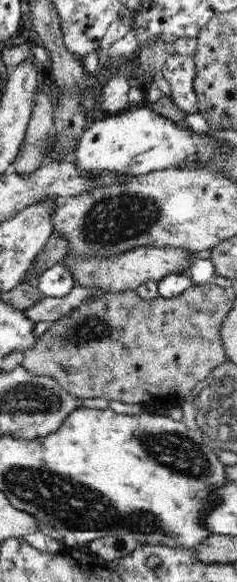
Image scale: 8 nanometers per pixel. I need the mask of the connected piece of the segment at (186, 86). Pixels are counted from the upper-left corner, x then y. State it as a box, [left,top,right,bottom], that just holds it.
[160,51,199,113]

